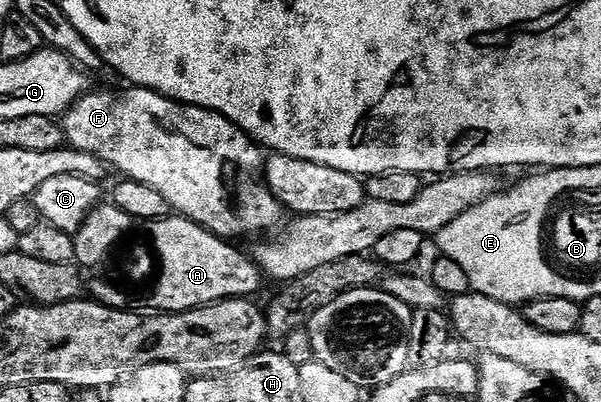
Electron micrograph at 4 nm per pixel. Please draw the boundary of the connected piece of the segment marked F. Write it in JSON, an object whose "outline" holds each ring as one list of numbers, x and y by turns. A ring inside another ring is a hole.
{"outline":[[125,88,98,89,95,93,87,91,81,94,60,121,65,144,71,149,96,154,111,170,119,169,123,178,156,187,156,191,168,199,175,214,203,225,217,237,238,239,234,237,262,233,265,229,277,230,283,224,282,204,266,186,264,153,253,137,213,109,183,105,154,89]]}

